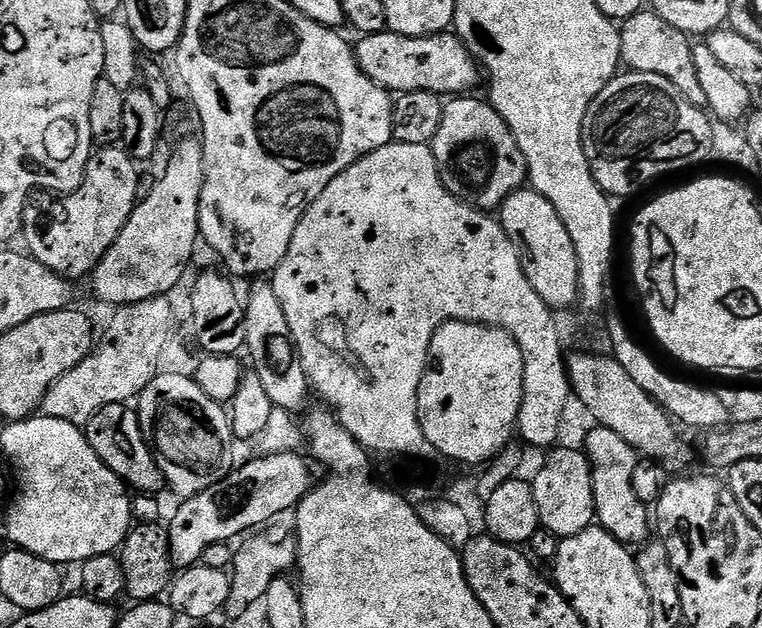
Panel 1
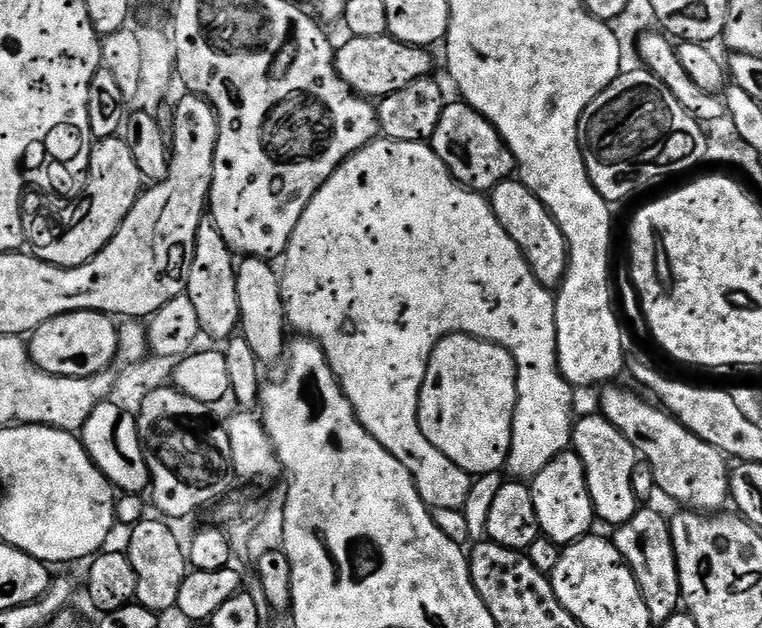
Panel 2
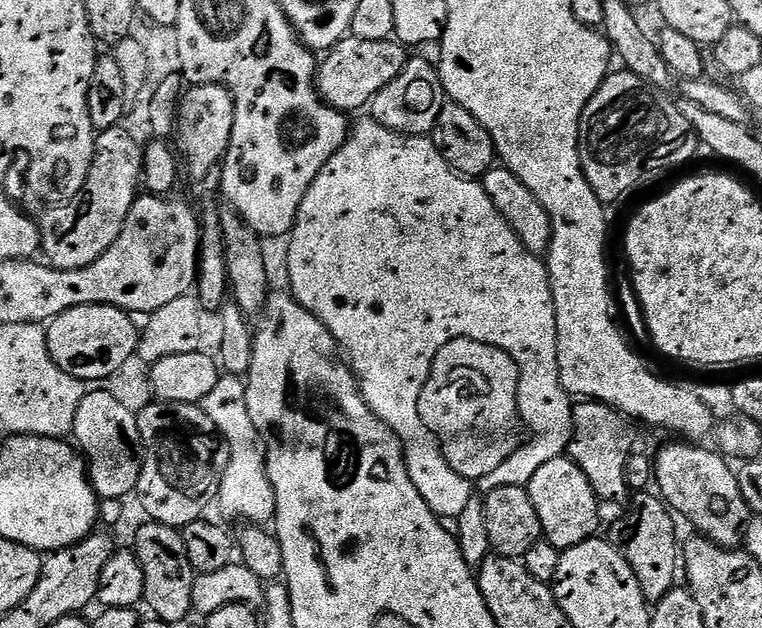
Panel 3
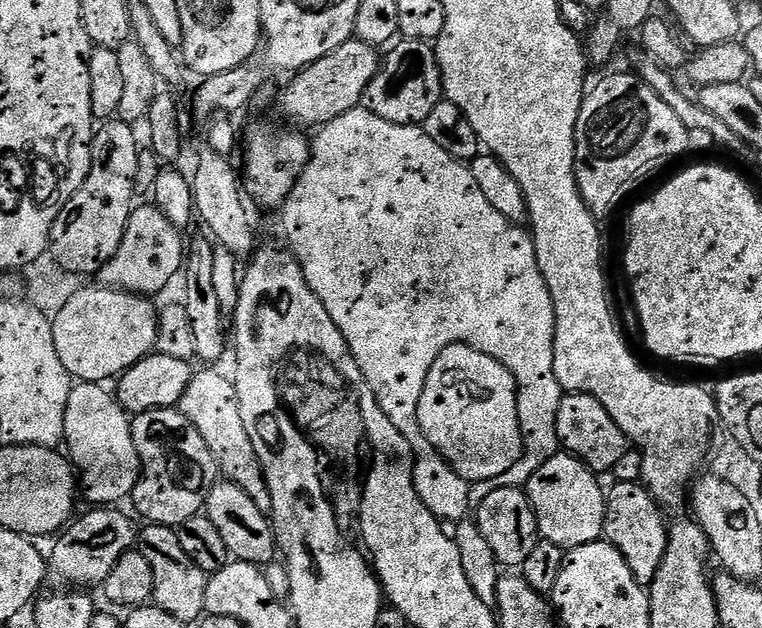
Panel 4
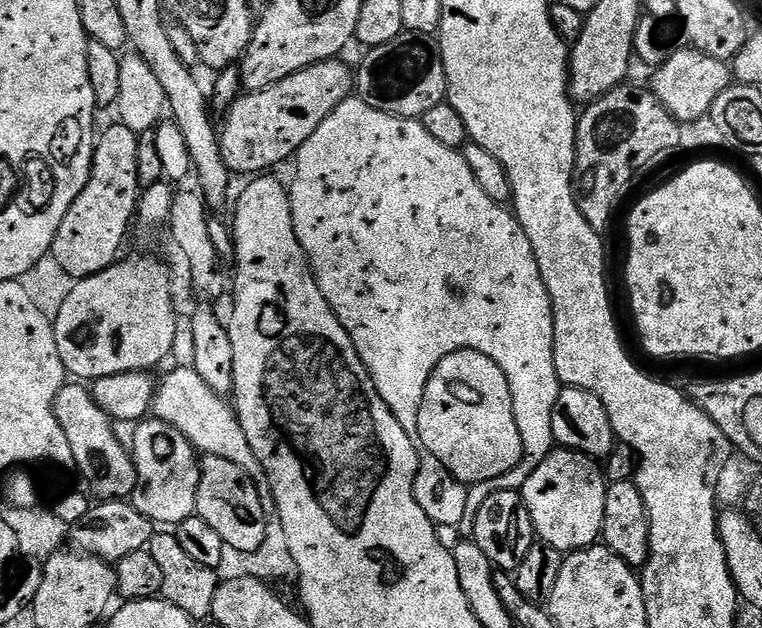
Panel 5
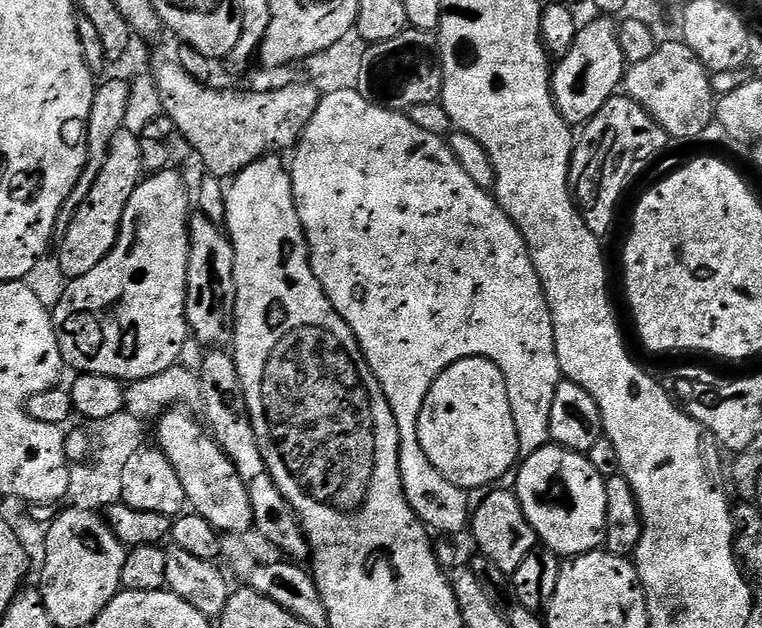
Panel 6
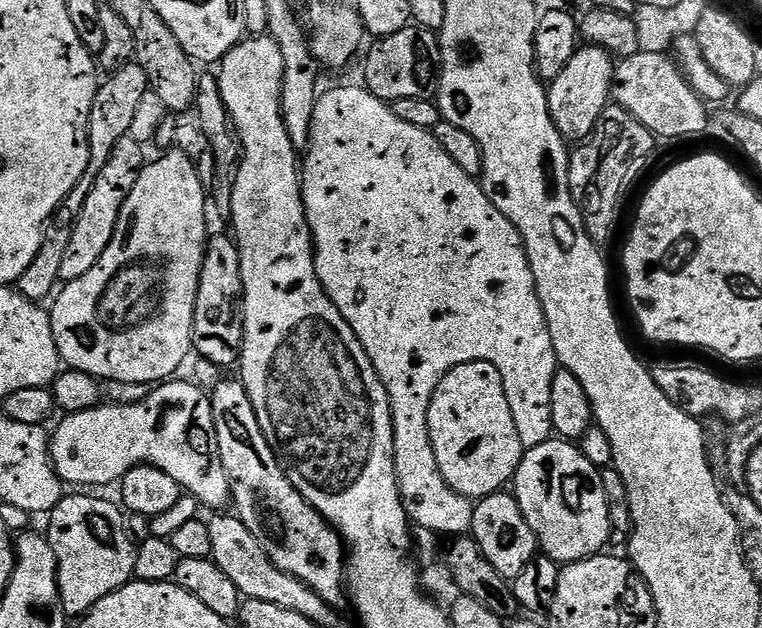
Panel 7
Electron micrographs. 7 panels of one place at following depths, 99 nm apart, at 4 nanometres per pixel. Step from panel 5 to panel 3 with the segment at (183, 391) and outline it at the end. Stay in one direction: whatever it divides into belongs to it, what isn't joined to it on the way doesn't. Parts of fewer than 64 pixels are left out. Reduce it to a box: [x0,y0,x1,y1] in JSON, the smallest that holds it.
[201,375,276,526]

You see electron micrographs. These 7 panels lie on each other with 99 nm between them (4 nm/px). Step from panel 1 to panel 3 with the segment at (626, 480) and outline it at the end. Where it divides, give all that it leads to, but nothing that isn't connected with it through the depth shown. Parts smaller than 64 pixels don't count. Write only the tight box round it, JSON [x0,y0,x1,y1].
[567,402,634,505]

